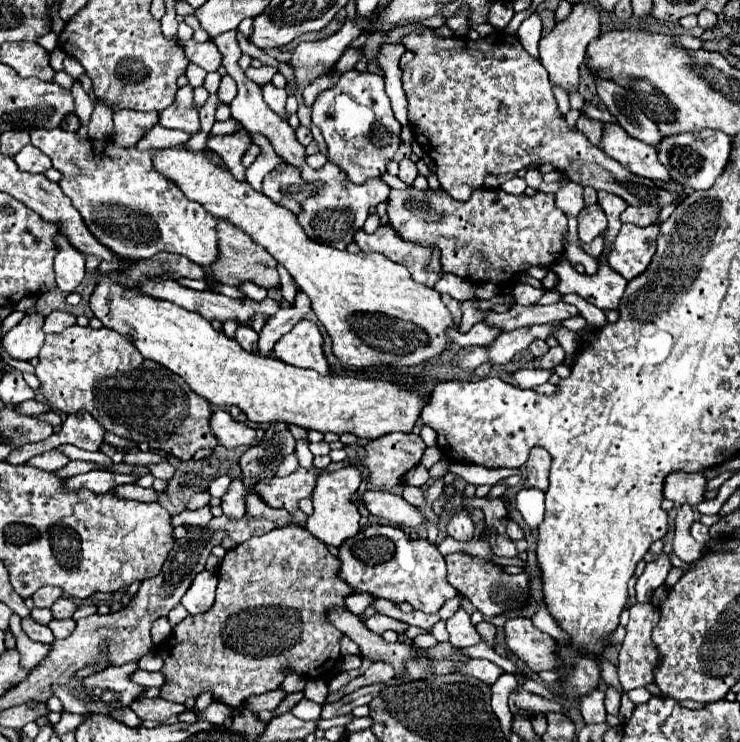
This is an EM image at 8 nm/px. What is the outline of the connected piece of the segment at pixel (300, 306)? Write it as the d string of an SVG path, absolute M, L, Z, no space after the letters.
M298 291L294 303L286 309L280 309L272 319L268 319L268 323L264 325L262 333L260 333L260 341L258 341L258 353L260 355L268 355L272 351L272 347L276 345L276 341L288 333L298 321L302 321L308 313L310 313L310 299L308 295L304 295L304 291Z

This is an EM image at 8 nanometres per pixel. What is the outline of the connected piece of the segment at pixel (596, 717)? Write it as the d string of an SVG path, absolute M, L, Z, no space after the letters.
M592 691L590 695L582 697L580 711L586 723L604 723L606 721L606 709L604 709L604 693Z

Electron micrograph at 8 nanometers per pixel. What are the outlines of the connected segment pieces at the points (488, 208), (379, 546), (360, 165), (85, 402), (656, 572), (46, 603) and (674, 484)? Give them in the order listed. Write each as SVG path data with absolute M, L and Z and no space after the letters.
M410 187L408 191L392 189L388 199L388 219L390 225L404 235L404 239L416 241L420 245L436 245L442 251L442 269L446 273L458 277L470 277L472 281L484 283L502 283L512 279L516 271L528 271L532 265L550 267L550 255L560 259L564 253L564 235L568 229L568 217L556 207L556 197L552 193L536 193L536 195L510 195L502 189L476 189L468 201L460 203L448 197L444 191L416 191Z
M372 525L352 539L346 539L338 549L340 577L356 591L388 599L392 603L410 603L424 613L438 609L458 595L446 579L446 561L436 545L426 539L410 539L402 529L390 525Z
M356 69L340 73L334 87L318 93L312 105L312 123L322 131L328 145L328 159L336 163L352 183L366 183L368 179L380 177L400 147L402 125L394 117L390 99L384 93L384 77L376 73L360 73Z
M72 325L56 335L46 335L46 341L38 355L40 363L36 365L36 377L40 379L40 397L48 401L54 411L74 413L86 409L96 421L102 423L106 431L116 433L118 437L130 439L134 443L148 441L150 449L164 451L174 457L186 461L191 459L202 447L216 447L216 437L210 431L210 403L204 397L194 395L184 379L168 371L166 367L158 365L156 361L144 359L130 337L120 335L112 329L92 329Z
M660 553L658 559L650 561L644 569L644 573L636 581L636 599L639 603L649 603L652 599L654 589L664 585L664 579L668 571L672 569L670 553Z
M40 587L34 595L32 601L36 607L52 607L56 603L56 599L62 597L62 591L58 587Z
M676 471L664 481L664 497L670 499L676 507L682 503L690 503L692 507L696 507L700 501L704 501L706 483L708 479L702 473Z

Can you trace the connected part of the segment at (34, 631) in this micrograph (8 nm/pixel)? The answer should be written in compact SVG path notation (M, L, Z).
M24 617L24 619L22 619L22 629L26 631L26 635L28 635L32 641L40 641L40 643L52 643L52 641L54 641L50 627L36 623L32 617Z

